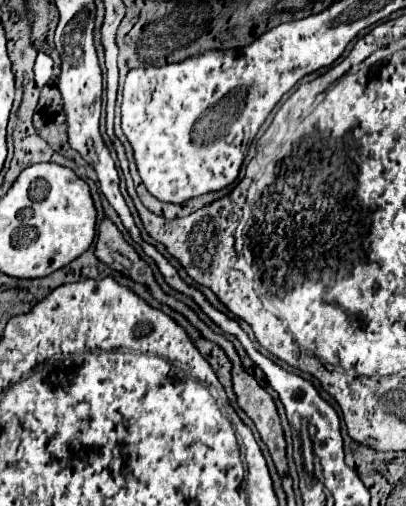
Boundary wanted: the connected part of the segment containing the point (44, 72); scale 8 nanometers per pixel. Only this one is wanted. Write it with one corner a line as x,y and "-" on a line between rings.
38,52
36,66
34,66
34,76
36,76
36,84
40,88
44,84
48,84
48,80
52,78
52,70
54,70
54,60
46,52

